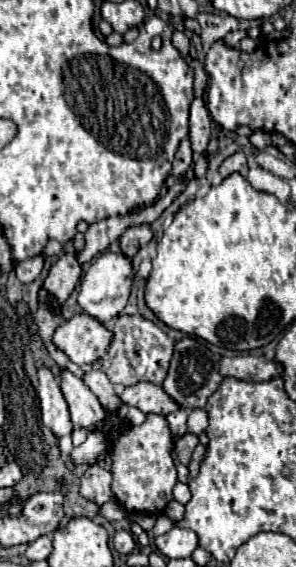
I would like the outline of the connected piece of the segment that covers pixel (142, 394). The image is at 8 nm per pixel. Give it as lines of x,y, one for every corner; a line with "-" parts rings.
140,382
124,388
124,392
120,394
120,400
124,404
130,404
142,410
144,414
170,414
178,410
178,404
174,404
174,400
166,396
162,386
156,386
150,382

